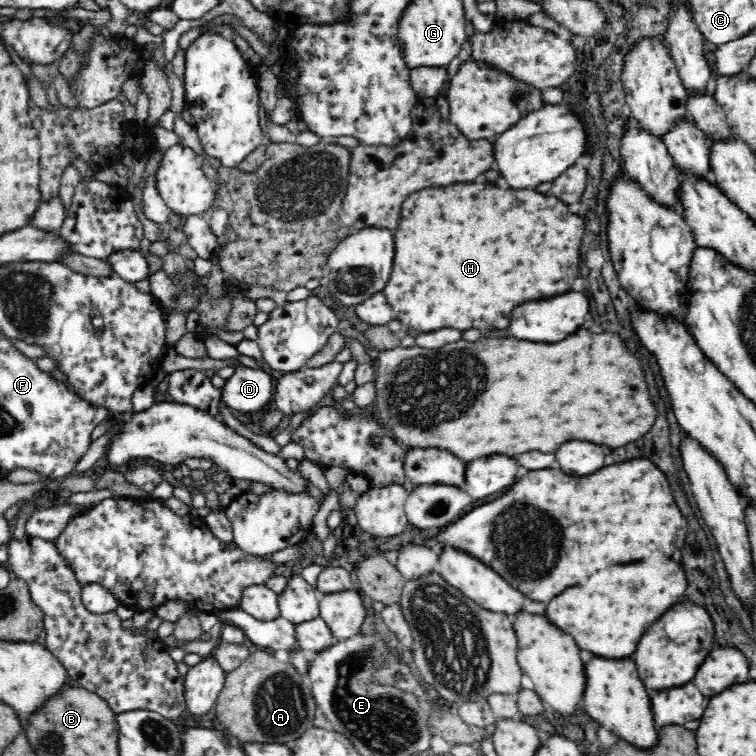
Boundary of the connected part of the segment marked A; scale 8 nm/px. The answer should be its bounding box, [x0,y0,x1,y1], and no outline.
[215,649,317,744]

